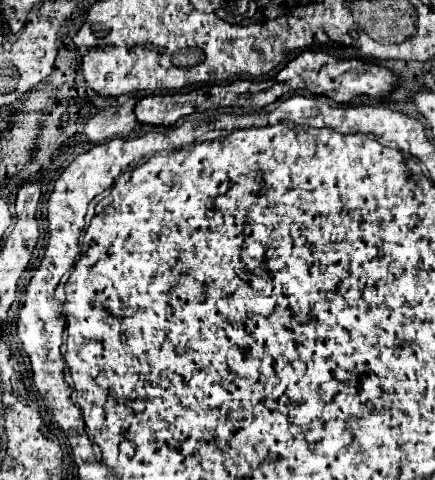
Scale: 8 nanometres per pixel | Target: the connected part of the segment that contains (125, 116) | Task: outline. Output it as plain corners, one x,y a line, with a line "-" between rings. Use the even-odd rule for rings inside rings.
128,98
124,104
110,106
110,108
100,110
98,114
94,114
86,122
86,128
84,128
88,142
100,144
100,142
108,142
112,138
128,136
138,124
138,120
134,116
134,104
136,104
136,98

